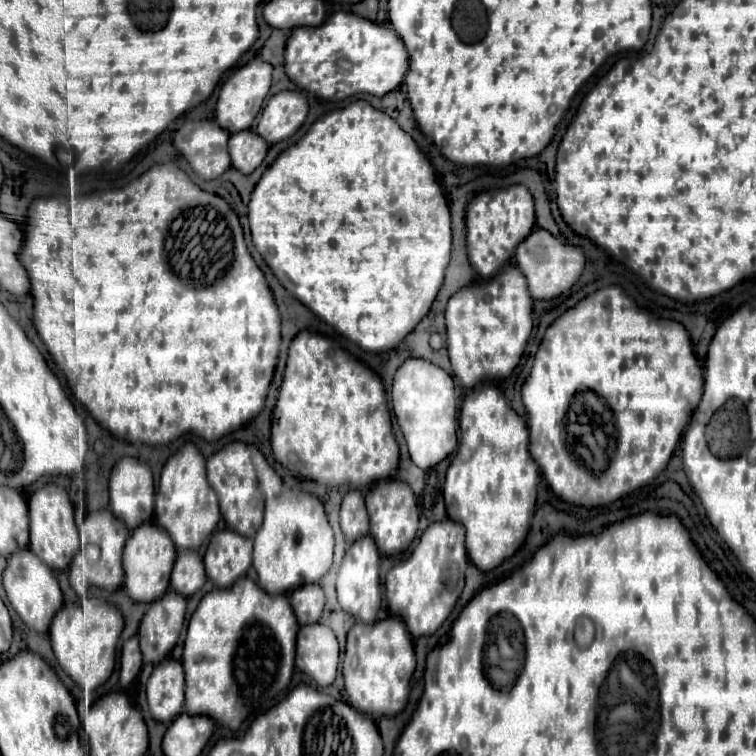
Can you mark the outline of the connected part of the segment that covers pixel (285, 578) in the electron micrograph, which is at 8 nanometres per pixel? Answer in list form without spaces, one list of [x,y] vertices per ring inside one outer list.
[[[285,489],[285,493],[273,501],[265,503],[263,525],[253,539],[253,567],[257,571],[257,583],[269,595],[281,595],[287,589],[297,589],[307,583],[319,583],[319,579],[329,571],[333,561],[333,531],[327,521],[323,503],[303,491]]]

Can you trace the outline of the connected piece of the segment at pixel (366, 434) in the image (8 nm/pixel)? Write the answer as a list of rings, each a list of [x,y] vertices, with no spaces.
[[[301,331],[291,341],[271,431],[275,461],[293,475],[323,487],[369,487],[381,479],[389,479],[399,465],[399,445],[391,431],[391,417],[381,379],[343,349],[329,355],[329,339],[311,331]]]

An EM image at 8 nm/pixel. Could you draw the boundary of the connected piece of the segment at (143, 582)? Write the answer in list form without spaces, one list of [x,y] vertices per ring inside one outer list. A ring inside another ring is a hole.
[[[153,521],[149,525],[141,525],[141,529],[135,529],[123,553],[123,573],[125,573],[123,585],[131,601],[151,605],[157,599],[161,599],[169,591],[169,577],[175,559],[177,559],[177,549],[173,549],[173,541],[169,541],[165,533],[157,533],[157,529],[153,529]]]

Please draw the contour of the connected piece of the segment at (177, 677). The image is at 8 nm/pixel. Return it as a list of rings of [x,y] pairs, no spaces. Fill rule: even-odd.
[[[171,657],[157,665],[147,681],[147,703],[151,717],[159,723],[171,723],[183,709],[185,673],[179,661]]]

